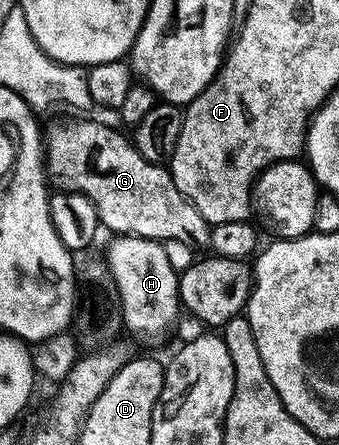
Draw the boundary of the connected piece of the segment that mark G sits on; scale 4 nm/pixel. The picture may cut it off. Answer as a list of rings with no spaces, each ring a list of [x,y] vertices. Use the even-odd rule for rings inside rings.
[[[88,117],[46,127],[46,171],[51,182],[65,191],[83,189],[94,201],[101,224],[116,235],[138,232],[147,239],[186,241],[193,248],[207,248],[212,227],[174,185],[171,170],[146,161],[114,128],[84,118]]]

